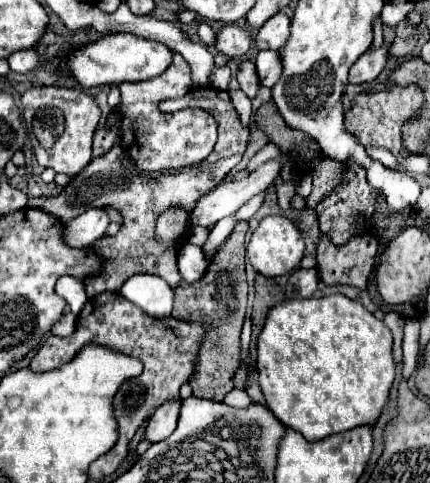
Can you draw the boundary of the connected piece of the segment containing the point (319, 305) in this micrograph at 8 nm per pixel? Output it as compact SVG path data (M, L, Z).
M342 294L274 306L258 338L256 366L266 406L308 442L358 426L374 428L390 400L396 370L388 326Z

